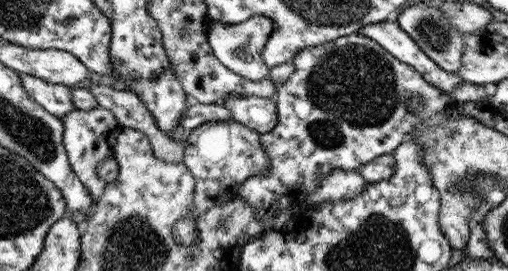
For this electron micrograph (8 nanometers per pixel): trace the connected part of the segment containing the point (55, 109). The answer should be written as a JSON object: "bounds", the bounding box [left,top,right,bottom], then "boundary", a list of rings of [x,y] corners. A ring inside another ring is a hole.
{"bounds":[20,74,76,119],"boundary":[[[20,74],[20,79],[25,94],[40,103],[49,114],[56,115],[58,119],[63,118],[76,108],[72,101],[72,88],[45,82],[44,79],[31,74]]]}

